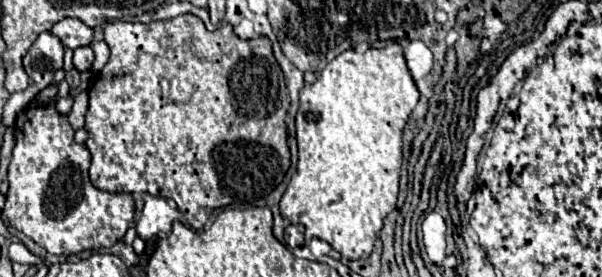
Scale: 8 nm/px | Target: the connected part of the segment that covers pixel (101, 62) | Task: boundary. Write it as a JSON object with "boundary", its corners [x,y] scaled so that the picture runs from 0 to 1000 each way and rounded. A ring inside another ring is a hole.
{"boundary":[[[153,152],[150,166],[153,166],[156,195],[159,195],[159,217],[153,231],[153,260],[166,260],[176,238],[176,224],[183,217],[183,173],[179,173],[176,152]]]}

